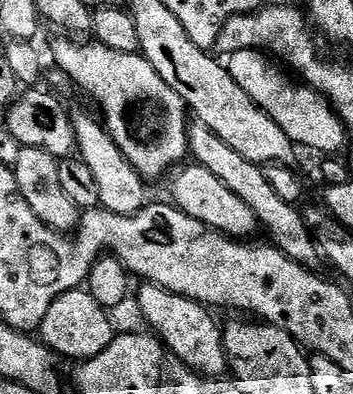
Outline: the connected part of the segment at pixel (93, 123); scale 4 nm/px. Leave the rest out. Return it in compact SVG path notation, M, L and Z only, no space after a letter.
M76 108L70 110L76 154L84 164L88 164L96 180L96 188L100 188L101 209L111 210L117 214L134 214L138 210L146 209L148 205L147 183L138 173L137 168L126 159L124 152L120 152L116 140L112 140L105 125L95 115L94 118L86 110L76 110Z

